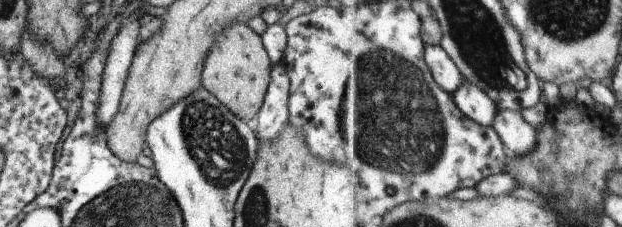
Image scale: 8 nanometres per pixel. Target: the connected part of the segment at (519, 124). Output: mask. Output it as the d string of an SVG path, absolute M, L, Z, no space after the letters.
M500 108L494 121L494 127L509 154L526 155L536 149L537 128L526 122L522 111Z

